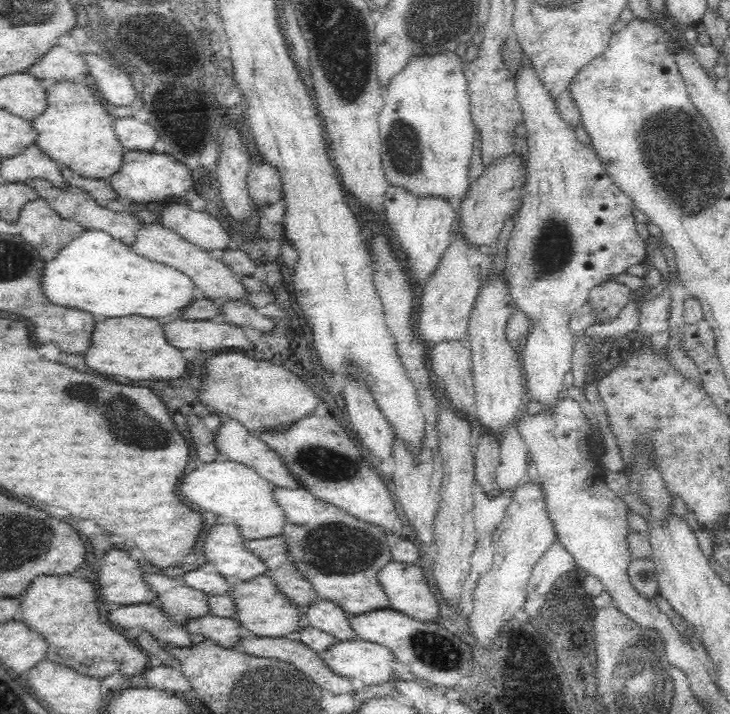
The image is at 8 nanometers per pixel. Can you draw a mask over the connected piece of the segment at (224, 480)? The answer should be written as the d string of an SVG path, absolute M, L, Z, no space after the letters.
M232 460L205 463L200 470L194 470L182 484L184 496L194 500L205 511L228 517L232 522L238 523L242 536L246 539L270 538L284 532L288 521L285 509L274 495L278 488L278 484L261 478L244 462Z

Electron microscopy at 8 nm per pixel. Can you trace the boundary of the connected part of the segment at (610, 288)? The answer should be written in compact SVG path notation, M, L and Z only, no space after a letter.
M609 280L594 287L588 301L596 303L600 309L604 309L604 320L610 320L624 308L630 294L632 294L632 289L626 285Z

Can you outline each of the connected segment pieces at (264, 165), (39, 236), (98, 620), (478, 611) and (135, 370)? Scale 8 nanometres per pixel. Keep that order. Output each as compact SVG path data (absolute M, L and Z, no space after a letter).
M265 158L261 162L251 163L247 185L255 207L282 196L282 175L278 167Z
M42 197L24 204L20 220L15 224L22 226L22 235L50 261L56 260L68 244L90 229L80 222L62 218Z
M72 573L42 575L36 578L33 586L22 595L19 617L46 637L46 641L50 645L46 659L52 662L66 663L82 674L94 675L102 679L112 676L115 672L139 678L140 674L145 671L144 668L149 667L150 655L142 649L137 640L126 638L123 628L110 624L109 618L102 615L100 604L98 604L98 599L101 599L98 592L99 584L90 578L84 578L84 576L81 578Z
M537 478L518 486L502 520L492 530L492 570L486 576L482 576L481 584L474 592L474 608L472 616L469 617L470 631L482 646L490 646L496 638L498 626L511 622L516 609L524 606L536 562L550 545L558 540L557 527L550 519L546 496L545 486Z
M140 315L98 319L94 346L85 353L85 362L96 372L124 376L128 380L180 380L188 374L188 360L182 349L172 346L158 319Z

